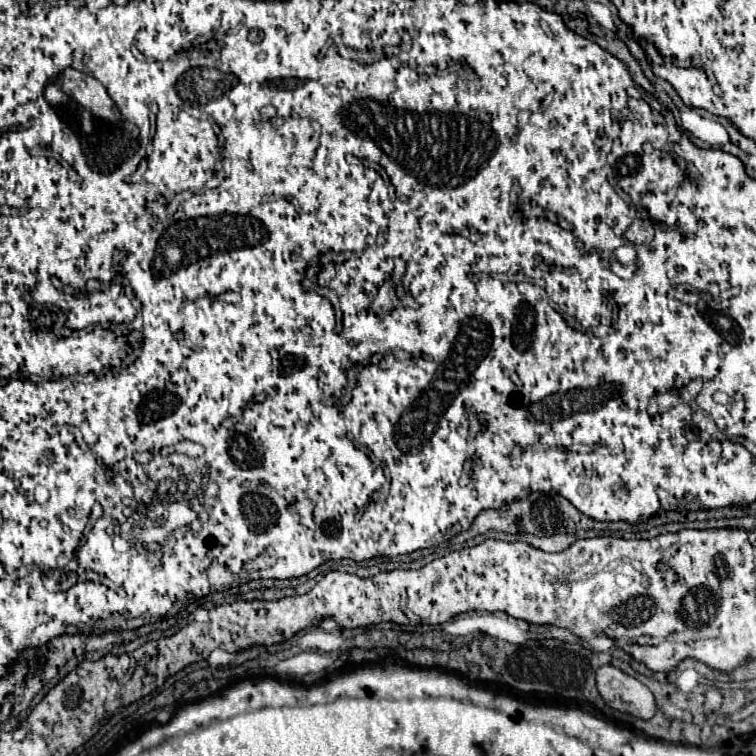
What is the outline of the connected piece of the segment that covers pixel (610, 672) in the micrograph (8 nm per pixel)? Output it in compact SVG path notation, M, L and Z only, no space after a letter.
M602 666L596 672L596 686L602 700L624 714L632 714L640 720L650 720L656 714L656 700L652 692L636 678L620 672L614 666Z

